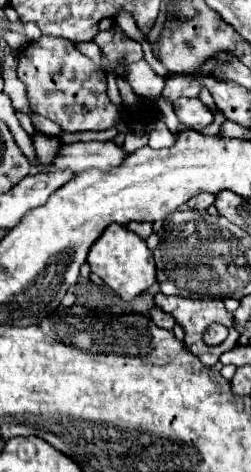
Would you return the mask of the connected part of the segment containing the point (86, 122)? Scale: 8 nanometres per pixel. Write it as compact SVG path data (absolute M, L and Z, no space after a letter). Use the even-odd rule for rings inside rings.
M40 37L38 41L30 43L30 47L24 47L18 53L18 77L26 85L26 95L30 109L52 119L62 127L62 131L76 133L76 131L104 131L116 125L118 121L118 109L108 99L106 75L100 70L90 73L91 60L83 55L75 44L60 37Z

